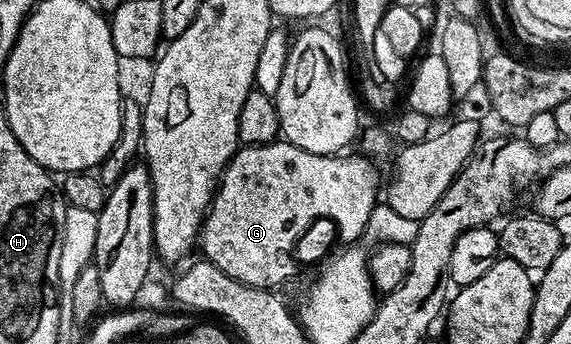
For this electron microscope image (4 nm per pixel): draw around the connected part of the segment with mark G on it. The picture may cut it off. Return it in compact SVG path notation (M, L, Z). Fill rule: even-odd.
M284 141L260 143L254 147L238 146L237 152L229 158L219 186L213 193L213 202L205 212L199 232L200 254L235 281L253 287L277 289L280 283L292 277L293 271L289 266L295 263L296 241L317 218L331 218L337 223L338 232L349 231L351 238L362 238L371 213L378 206L377 190L382 190L383 181L381 183L381 175L373 164L376 162L370 156L349 154L307 153L307 149L299 149Z

